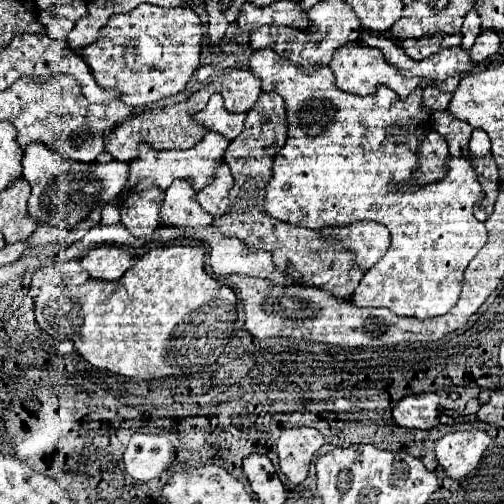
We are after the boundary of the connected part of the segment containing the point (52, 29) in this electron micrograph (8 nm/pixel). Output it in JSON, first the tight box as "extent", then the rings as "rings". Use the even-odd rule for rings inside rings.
{"extent":[38,12,74,40],"rings":[[[40,12],[38,18],[46,26],[46,34],[56,40],[66,40],[66,34],[74,28],[74,24],[62,16],[48,16],[48,14]]]}

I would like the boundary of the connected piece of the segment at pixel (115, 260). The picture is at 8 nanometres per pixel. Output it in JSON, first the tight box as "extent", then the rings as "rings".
{"extent":[82,246,132,280],"rings":[[[100,246],[82,258],[82,268],[98,280],[118,280],[132,266],[132,256],[122,246]]]}

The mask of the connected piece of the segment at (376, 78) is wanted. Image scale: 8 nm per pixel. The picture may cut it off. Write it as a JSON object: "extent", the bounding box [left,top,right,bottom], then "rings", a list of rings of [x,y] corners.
{"extent":[330,42,430,100],"rings":[[[350,42],[350,44],[344,44],[340,48],[336,48],[334,56],[332,56],[332,62],[330,62],[330,68],[336,76],[336,86],[344,92],[352,92],[352,94],[358,94],[358,96],[366,96],[366,94],[372,94],[376,90],[376,84],[386,84],[388,88],[392,88],[402,100],[406,100],[406,96],[422,86],[426,88],[430,84],[430,80],[426,78],[404,78],[398,70],[394,70],[382,56],[382,52],[378,48],[370,48],[370,46],[364,46],[360,42]]]}

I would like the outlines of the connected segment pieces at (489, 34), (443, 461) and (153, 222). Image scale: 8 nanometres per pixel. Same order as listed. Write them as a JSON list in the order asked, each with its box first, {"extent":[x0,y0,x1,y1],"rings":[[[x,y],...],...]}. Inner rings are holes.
[{"extent":[470,30,500,62],"rings":[[[482,30],[474,42],[474,46],[470,48],[470,58],[474,62],[482,62],[486,60],[488,56],[496,54],[496,50],[500,48],[500,36],[498,32],[492,32],[492,30]]]},{"extent":[436,426,492,480],"rings":[[[468,426],[464,430],[444,434],[436,444],[438,464],[448,472],[450,478],[458,480],[478,466],[490,442],[492,436],[478,426]]]},{"extent":[120,188,164,238],"rings":[[[148,188],[144,192],[132,194],[122,202],[120,222],[136,238],[152,234],[154,228],[160,224],[162,202],[164,202],[164,190],[160,188]]]}]

